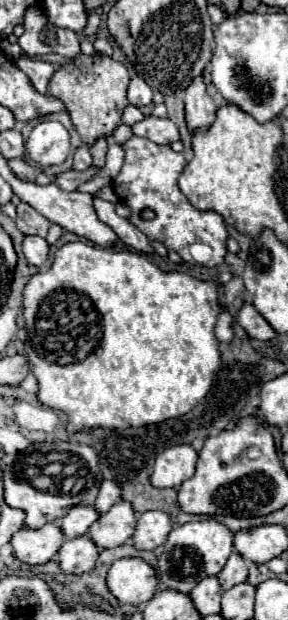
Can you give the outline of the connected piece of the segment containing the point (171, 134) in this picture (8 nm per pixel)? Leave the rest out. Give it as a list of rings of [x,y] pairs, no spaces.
[[[147,116],[133,126],[133,134],[153,140],[155,144],[173,144],[179,140],[177,126],[169,118],[155,118]]]

